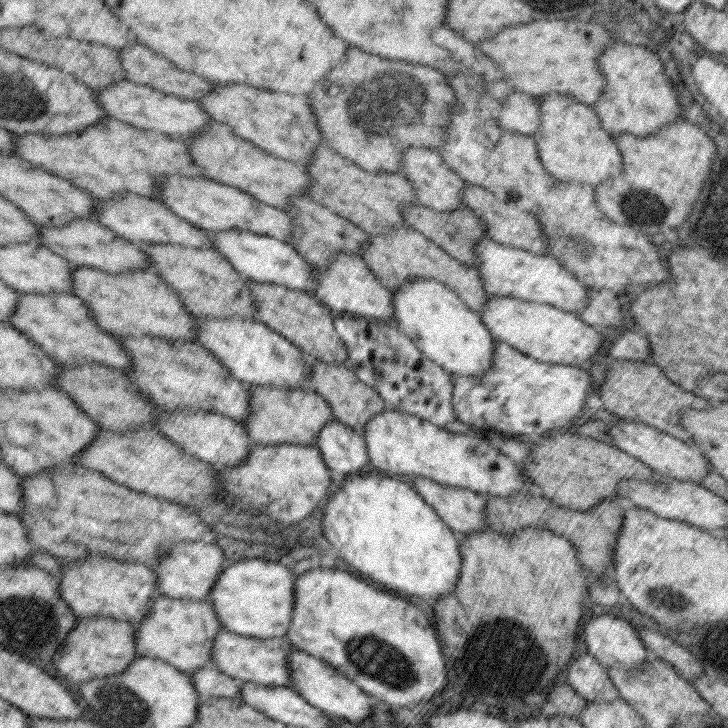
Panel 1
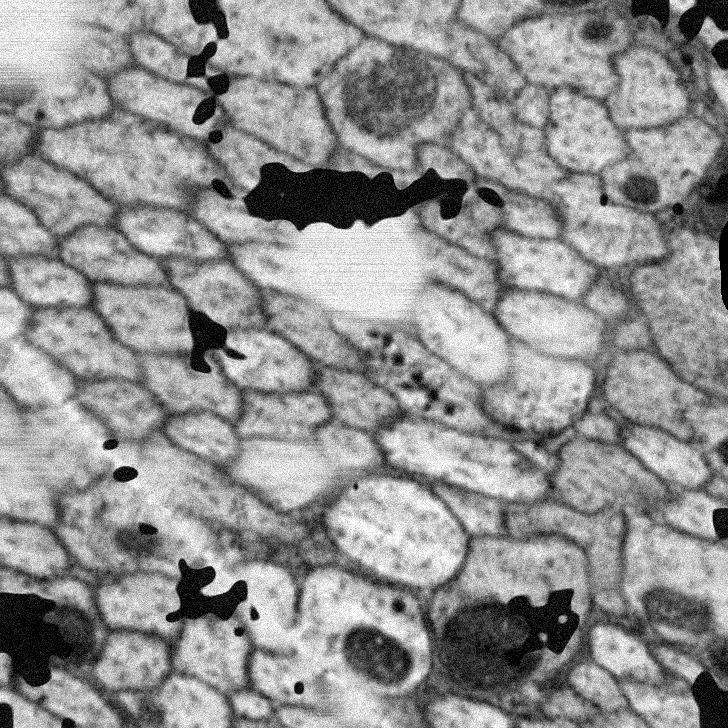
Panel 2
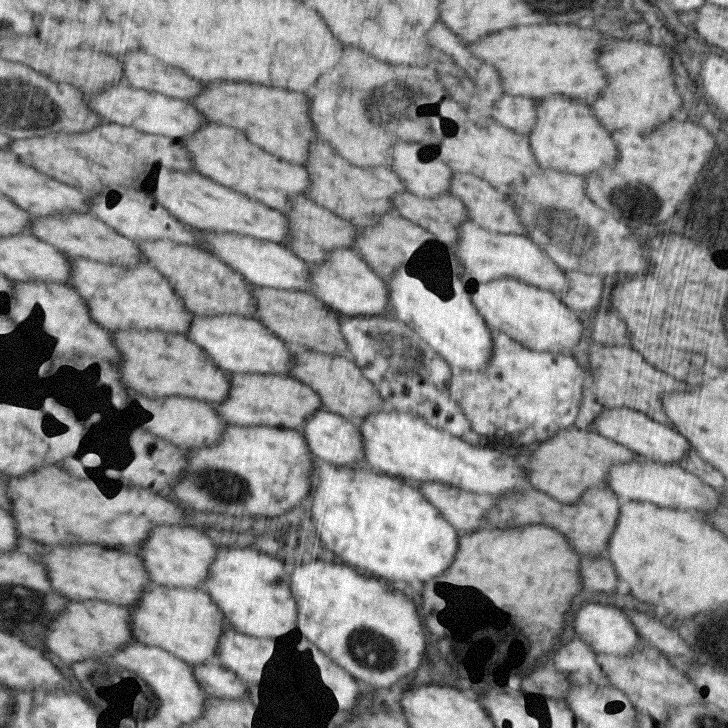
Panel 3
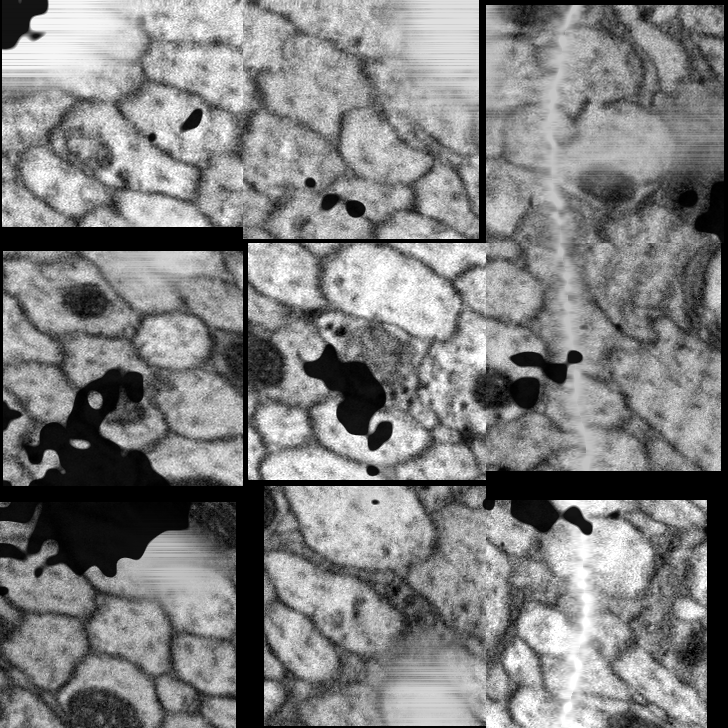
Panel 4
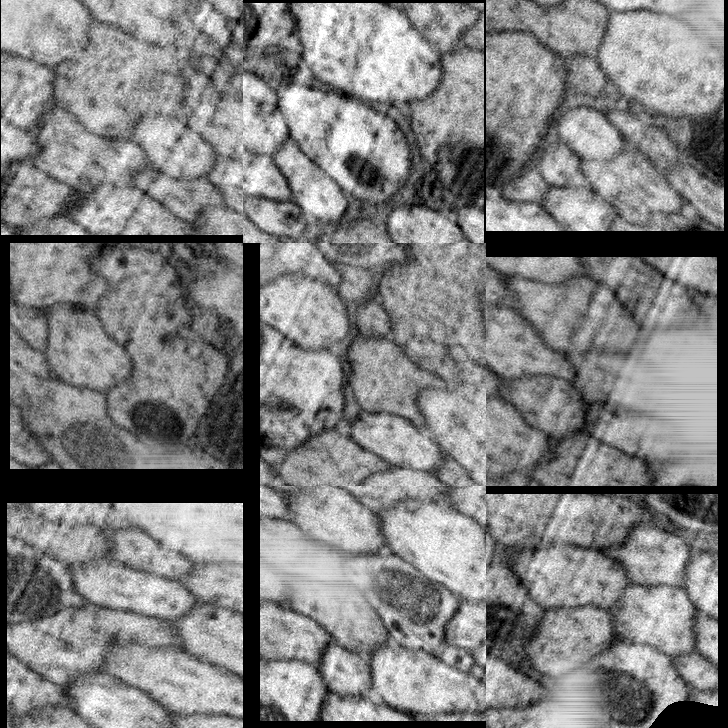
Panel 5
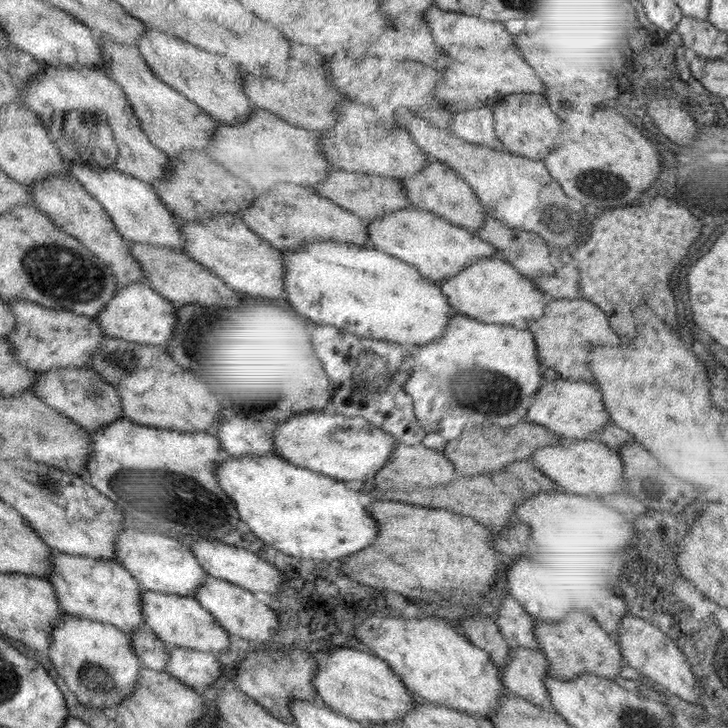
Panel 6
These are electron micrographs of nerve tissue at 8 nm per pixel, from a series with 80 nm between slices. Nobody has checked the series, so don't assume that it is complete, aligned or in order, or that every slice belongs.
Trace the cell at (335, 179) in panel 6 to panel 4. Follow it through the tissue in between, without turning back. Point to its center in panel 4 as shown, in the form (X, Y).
(376, 201)

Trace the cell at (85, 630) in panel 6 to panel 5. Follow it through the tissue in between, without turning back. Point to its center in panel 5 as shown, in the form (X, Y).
(632, 688)

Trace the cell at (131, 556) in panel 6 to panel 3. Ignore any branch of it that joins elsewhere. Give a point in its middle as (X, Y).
(248, 586)

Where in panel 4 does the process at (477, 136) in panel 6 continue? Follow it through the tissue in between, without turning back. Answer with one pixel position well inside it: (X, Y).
(490, 127)

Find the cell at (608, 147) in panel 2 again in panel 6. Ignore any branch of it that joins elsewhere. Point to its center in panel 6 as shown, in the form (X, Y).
(526, 126)

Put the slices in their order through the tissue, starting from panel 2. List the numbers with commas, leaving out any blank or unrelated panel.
2, 1, 3, 5, 4, 6

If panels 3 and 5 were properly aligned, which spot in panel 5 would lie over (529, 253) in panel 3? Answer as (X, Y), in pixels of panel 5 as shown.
(319, 256)

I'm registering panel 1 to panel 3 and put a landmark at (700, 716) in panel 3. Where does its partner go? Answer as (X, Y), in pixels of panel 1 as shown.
(690, 717)

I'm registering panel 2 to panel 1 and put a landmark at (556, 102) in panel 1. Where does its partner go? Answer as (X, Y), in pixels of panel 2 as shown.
(558, 94)

